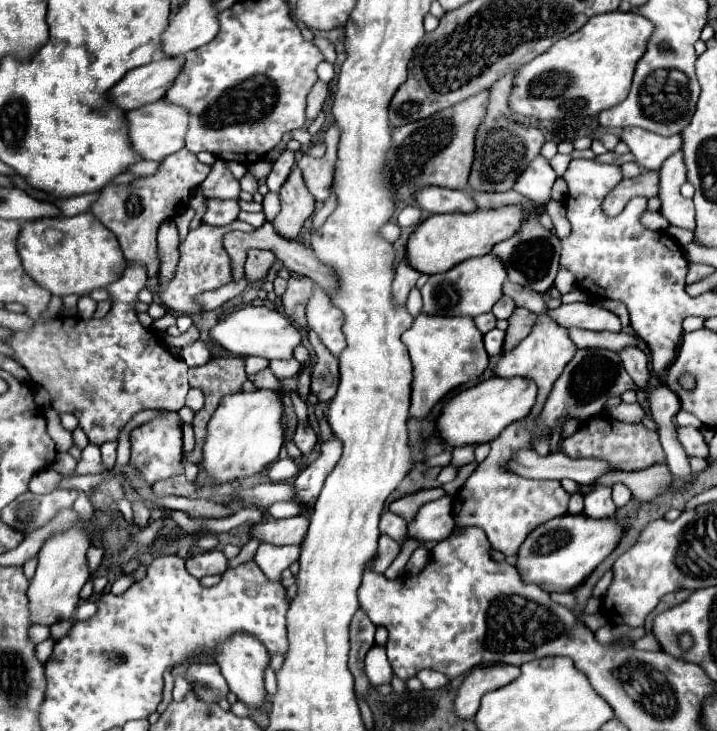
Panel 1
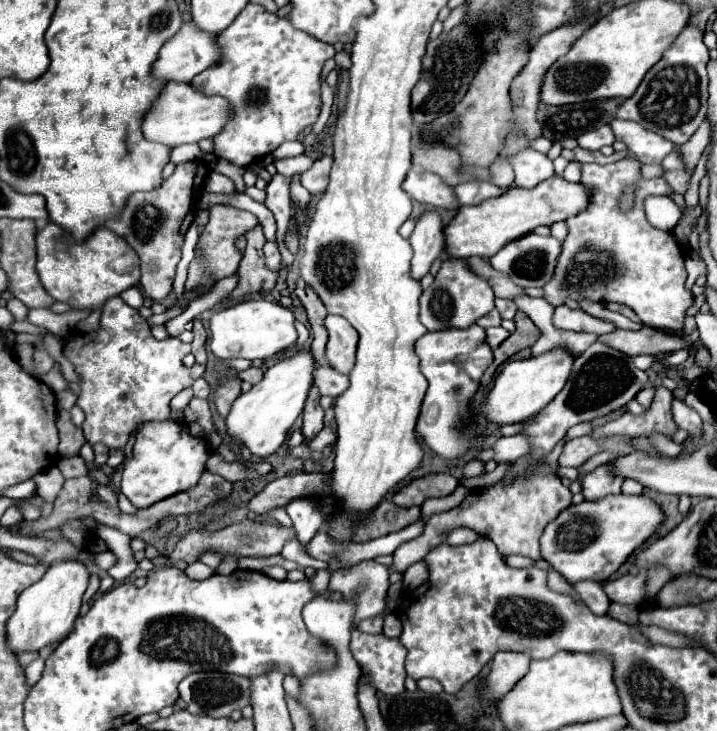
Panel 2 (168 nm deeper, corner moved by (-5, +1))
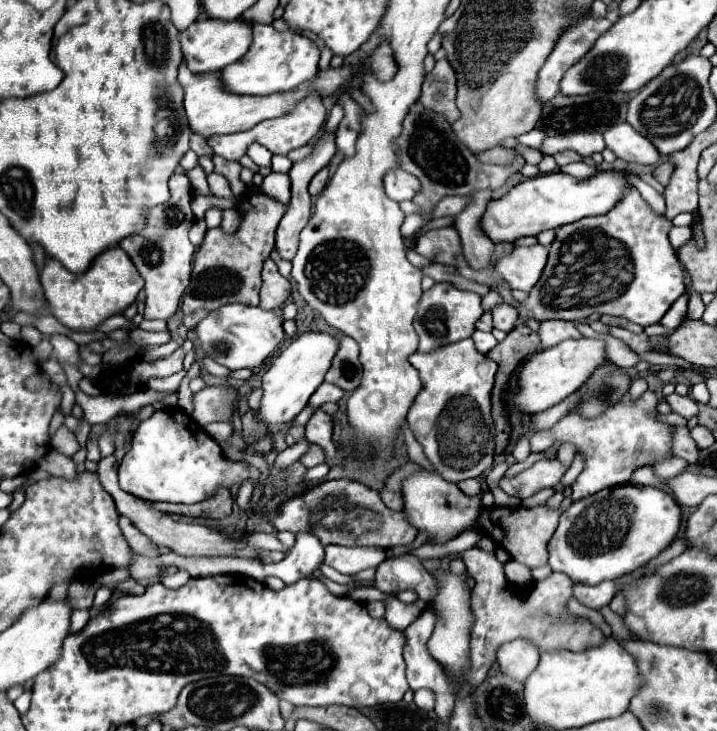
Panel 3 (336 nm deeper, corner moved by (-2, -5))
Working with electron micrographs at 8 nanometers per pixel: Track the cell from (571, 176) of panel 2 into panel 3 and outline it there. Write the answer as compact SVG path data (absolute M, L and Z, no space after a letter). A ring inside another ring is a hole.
M575 162L575 164L561 166L559 172L569 174L569 176L573 176L573 178L577 178L577 180L587 180L587 178L591 178L591 176L595 174L595 168L593 168L593 166L587 166L585 162Z

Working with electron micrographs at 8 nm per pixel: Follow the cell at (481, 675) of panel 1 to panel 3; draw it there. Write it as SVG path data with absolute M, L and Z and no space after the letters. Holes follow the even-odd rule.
M513 640L497 650L497 662L505 676L525 682L527 676L537 668L539 650L535 650L535 646L531 646L527 640Z

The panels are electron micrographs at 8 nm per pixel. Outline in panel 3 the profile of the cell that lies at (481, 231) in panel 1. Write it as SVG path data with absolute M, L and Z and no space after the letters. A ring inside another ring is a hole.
M561 172L539 174L513 186L499 200L491 200L487 204L485 214L481 216L479 228L493 244L515 242L525 236L537 236L543 230L559 228L563 224L577 222L585 216L607 214L625 194L625 186L627 180L619 172L599 172L597 176L587 180L575 180L573 176Z

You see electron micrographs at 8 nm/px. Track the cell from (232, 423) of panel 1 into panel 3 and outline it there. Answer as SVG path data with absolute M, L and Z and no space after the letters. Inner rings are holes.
M307 332L297 336L273 362L273 366L263 374L263 398L259 402L259 410L255 410L255 422L265 426L271 424L287 424L291 422L305 406L309 396L323 382L325 372L331 366L331 358L335 356L337 340L327 332Z

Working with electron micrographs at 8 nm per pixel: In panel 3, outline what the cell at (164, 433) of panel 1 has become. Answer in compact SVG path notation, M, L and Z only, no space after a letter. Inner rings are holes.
M177 408L157 410L151 418L143 420L119 466L121 490L147 502L195 504L209 498L217 486L233 486L245 478L249 478L245 466L225 458L221 446Z

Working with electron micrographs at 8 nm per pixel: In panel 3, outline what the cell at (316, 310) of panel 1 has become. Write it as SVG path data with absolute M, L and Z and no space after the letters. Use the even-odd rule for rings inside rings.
M337 334L339 348L335 352L333 364L329 372L325 374L325 380L351 392L361 382L361 364L359 364L359 346L357 342L347 334Z

